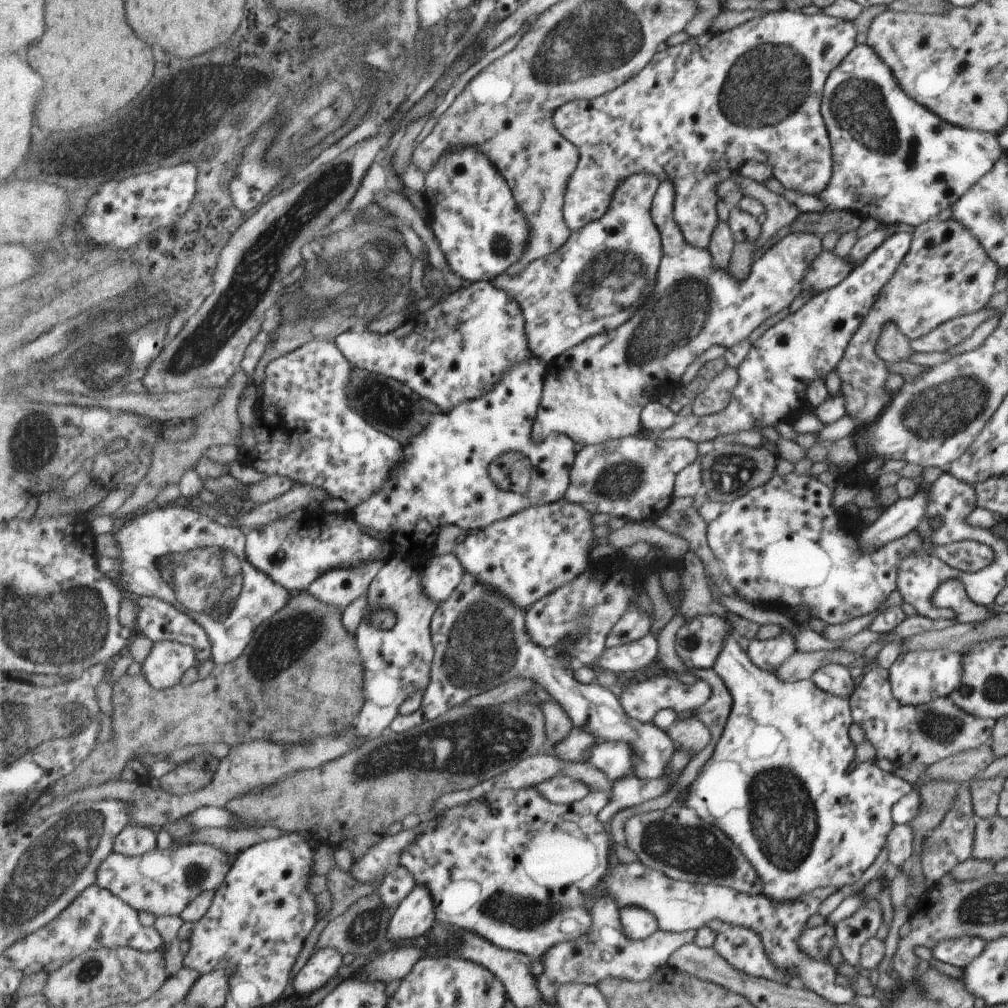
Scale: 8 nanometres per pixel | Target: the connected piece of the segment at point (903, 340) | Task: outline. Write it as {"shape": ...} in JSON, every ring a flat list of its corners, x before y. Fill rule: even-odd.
{"shape":[[893,323,883,324,873,352,887,362,905,362,913,354,910,339,901,334]]}

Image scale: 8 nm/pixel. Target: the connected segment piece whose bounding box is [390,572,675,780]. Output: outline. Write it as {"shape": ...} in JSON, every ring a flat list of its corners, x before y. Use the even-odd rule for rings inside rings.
{"shape":[[466,572,462,583,456,588,452,596,444,601,432,618,432,639,435,643,436,654,432,664,432,681,424,690,421,708,410,715,399,715,390,726,396,733,414,729,416,726,435,720,442,714,456,706,465,704,471,697,480,695,504,682,517,677,535,679,537,684,549,692,569,713,575,723,575,728,591,733,602,741,623,741,634,749,633,774,642,779,656,779,664,774,664,766,675,750,675,744,658,729,655,724,645,723,628,717,615,689,607,689,595,681,588,685,581,684,573,676,575,662,571,658,560,656,559,650,549,650,534,641,527,630,527,610,518,609,508,598,502,597,496,591,481,585,471,572]]}

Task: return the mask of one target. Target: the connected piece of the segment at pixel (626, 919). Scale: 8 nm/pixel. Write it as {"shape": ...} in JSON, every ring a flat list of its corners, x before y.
{"shape":[[639,905,624,906,621,909,624,933,629,938,645,940,657,929,657,915]]}

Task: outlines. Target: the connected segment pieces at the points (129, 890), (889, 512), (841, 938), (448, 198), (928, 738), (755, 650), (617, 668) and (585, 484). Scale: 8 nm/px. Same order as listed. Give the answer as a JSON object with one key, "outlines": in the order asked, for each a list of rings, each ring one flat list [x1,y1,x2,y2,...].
{"outlines":[[[192,843,173,849,155,849,152,853,134,857,114,852,100,864,100,869,97,871,97,884,113,891,113,894,122,898,138,911,145,910,155,918,166,917,181,914,201,892,205,892,205,890,216,891,224,884,235,861,236,858,234,861,229,861,229,856,223,850,203,843]],[[922,483,919,491,911,498,897,499,884,508,877,519,859,533,860,553,875,552,880,546,921,527,927,499,928,486]],[[865,897,853,914,835,924,836,947,847,964,858,968,861,945,876,936,881,921,876,899]],[[460,147,460,150,446,153,426,176,423,192,427,203,428,221,435,233,438,246,445,253,451,270,468,284,479,281,491,282,505,274,526,253,532,233,532,222,517,204,508,180,496,169,492,160,475,147]],[[879,667,871,668,862,676,848,703,852,722,861,728,864,739,873,746,876,759,885,758,895,767,901,764,925,764,928,767,960,752,977,749,989,741,995,724,993,719,971,716,948,696,922,705,901,704,893,696,888,670]],[[782,631,773,638,760,641,749,639,745,652,748,659,757,668,764,671,773,671,795,651,795,640,789,631]],[[648,634,635,642,605,649,598,659,604,672,639,672,659,657,659,638]],[[637,433,635,436,607,441,598,445,585,445,576,454,576,461,572,466,572,481,565,498,568,501,582,504,592,513,611,514,624,517,630,521,657,520,657,512,661,512,669,500,671,490,674,489,673,478,687,465,691,465,697,458,697,446,689,439,657,439]]]}

